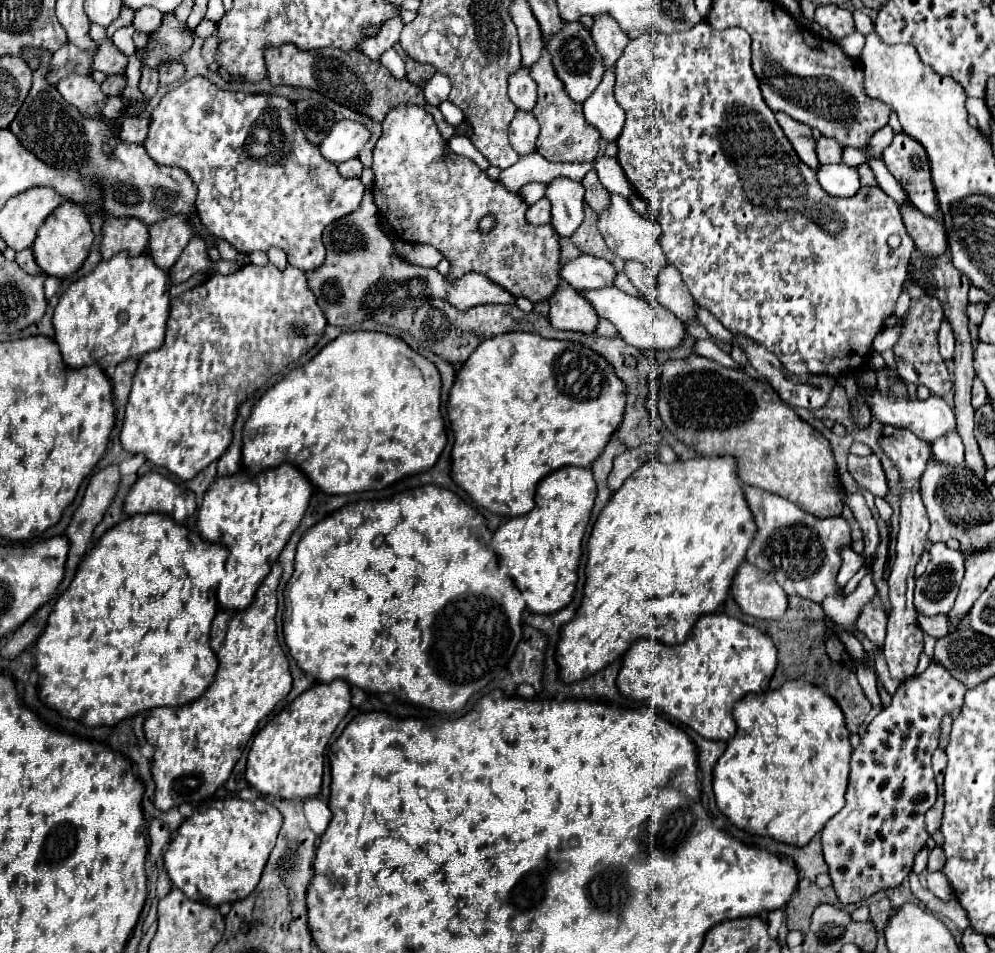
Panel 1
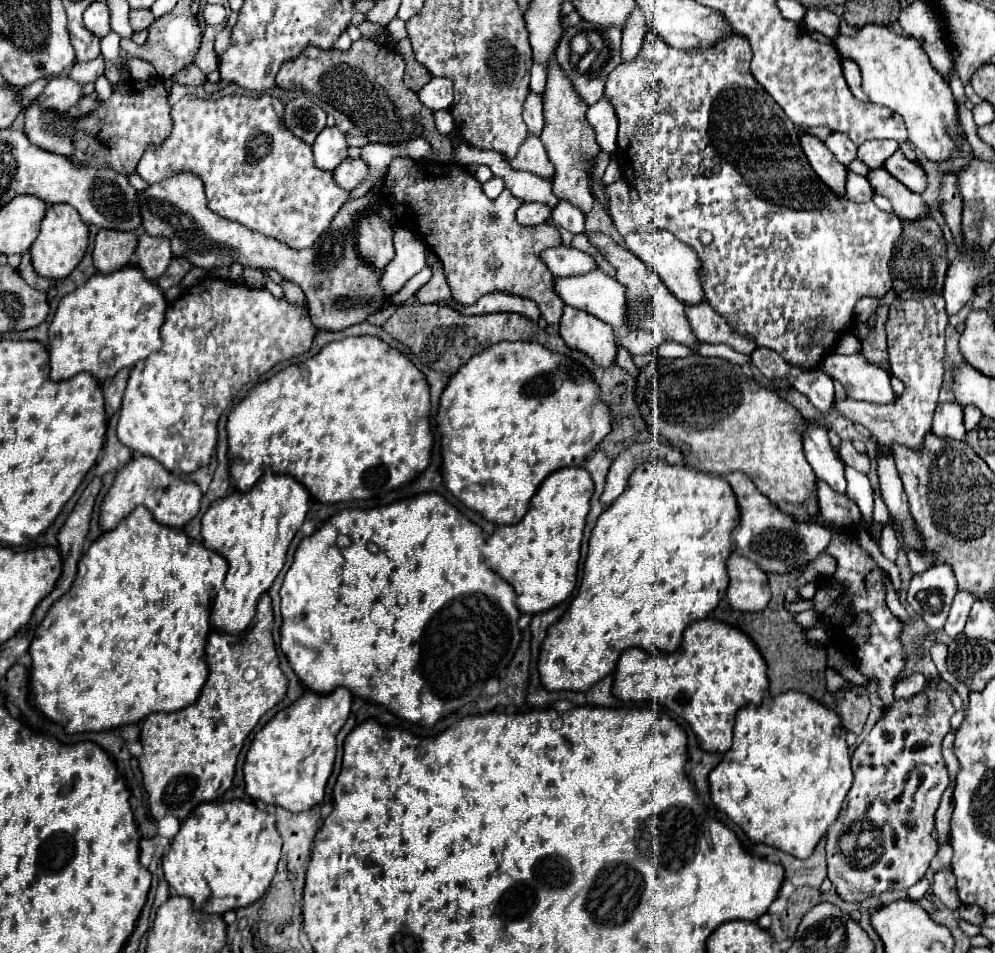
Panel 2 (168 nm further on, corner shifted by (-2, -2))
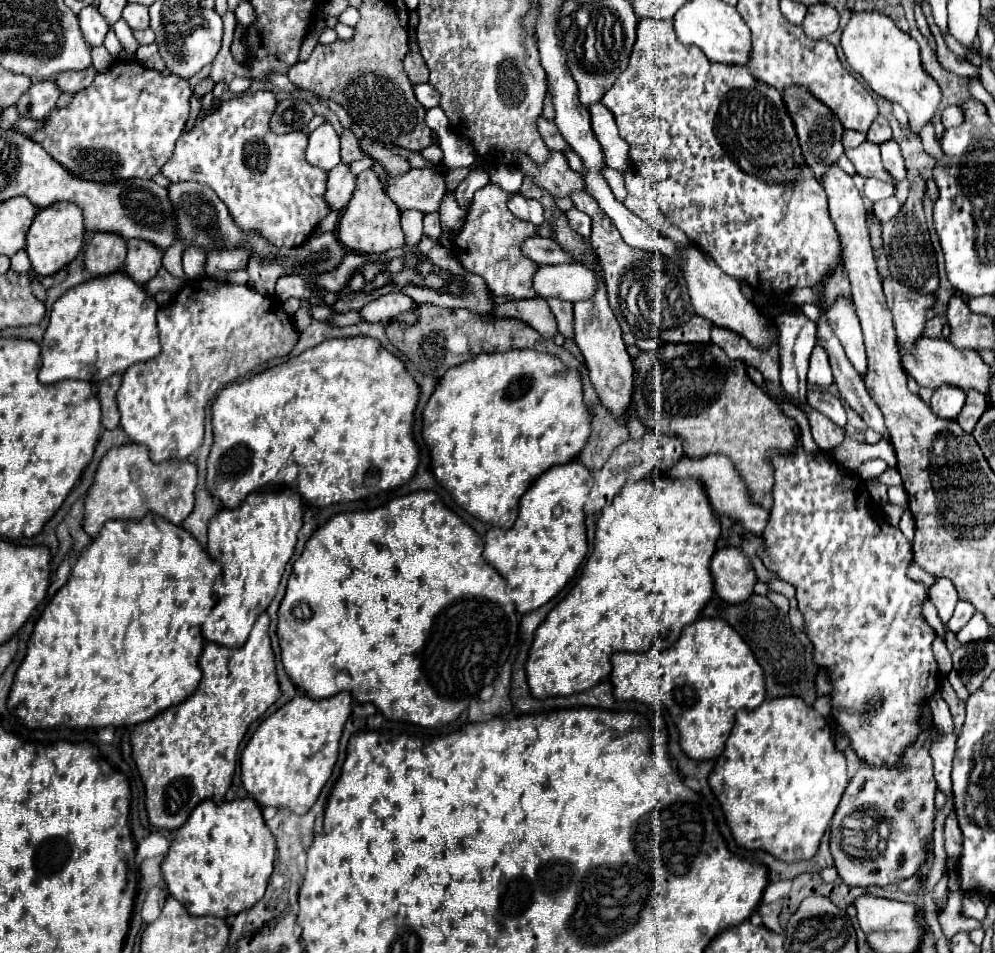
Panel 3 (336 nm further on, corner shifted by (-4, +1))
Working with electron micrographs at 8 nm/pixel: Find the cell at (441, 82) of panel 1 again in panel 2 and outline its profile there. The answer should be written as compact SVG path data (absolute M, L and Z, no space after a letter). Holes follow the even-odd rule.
M431 78L429 84L425 84L419 90L419 100L433 112L447 110L453 100L453 84L451 80L443 78Z

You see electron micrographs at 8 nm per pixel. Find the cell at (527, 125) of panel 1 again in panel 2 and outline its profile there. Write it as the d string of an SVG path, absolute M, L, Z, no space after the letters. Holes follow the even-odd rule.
M527 136L527 140L519 148L517 156L511 160L511 168L527 170L527 172L533 172L539 178L547 178L547 180L551 180L555 176L555 168L547 156L547 150L545 150L543 142L535 136Z

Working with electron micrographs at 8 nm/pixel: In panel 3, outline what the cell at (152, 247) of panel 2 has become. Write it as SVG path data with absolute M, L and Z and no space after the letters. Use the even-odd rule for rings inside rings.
M129 239L127 247L129 251L125 259L125 273L137 283L145 285L151 277L155 277L157 269L161 267L163 249L145 239Z

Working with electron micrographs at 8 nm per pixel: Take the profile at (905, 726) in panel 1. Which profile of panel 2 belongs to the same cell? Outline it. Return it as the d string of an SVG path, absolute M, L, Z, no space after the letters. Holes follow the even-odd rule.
M939 682L937 688L927 684L925 690L911 700L897 700L895 708L883 714L851 756L855 780L845 798L843 814L839 814L827 830L829 880L845 902L859 902L887 890L907 890L925 876L937 854L933 814L949 780L941 754L941 740L951 730L949 720L955 712L949 700L951 692L955 690L947 682ZM855 820L871 820L883 838L879 860L863 870L855 868L839 848L839 838Z

